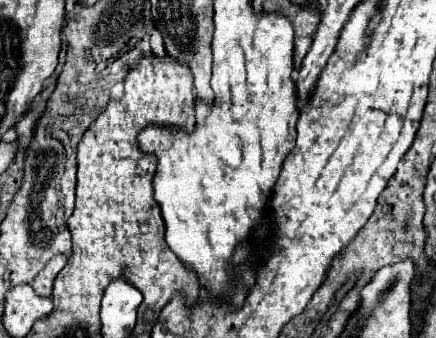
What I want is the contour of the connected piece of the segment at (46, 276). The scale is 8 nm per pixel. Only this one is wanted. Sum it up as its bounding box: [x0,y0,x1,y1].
[32,256,68,298]

